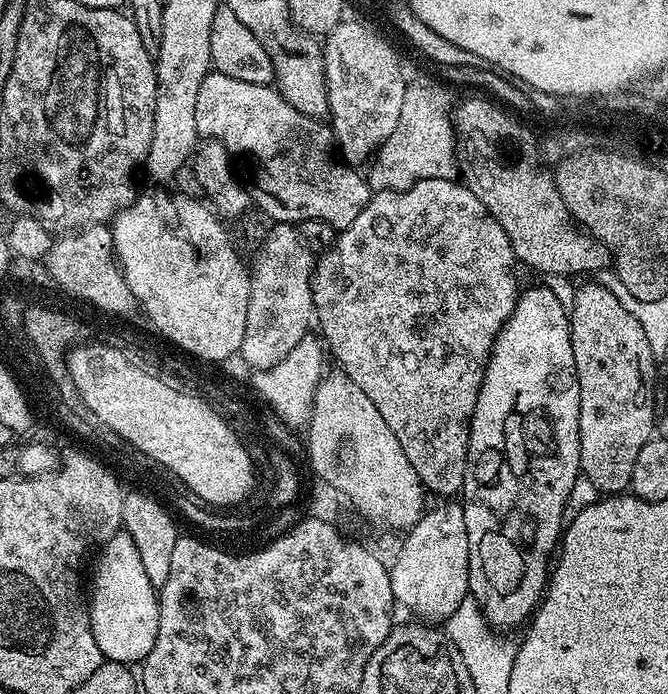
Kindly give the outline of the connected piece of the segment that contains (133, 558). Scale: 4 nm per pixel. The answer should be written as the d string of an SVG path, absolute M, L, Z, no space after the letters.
M121 530L104 541L99 549L96 569L92 572L92 596L87 601L88 617L94 630L94 642L102 650L105 661L113 660L129 666L143 662L154 646L160 621L158 589L146 578L138 546Z

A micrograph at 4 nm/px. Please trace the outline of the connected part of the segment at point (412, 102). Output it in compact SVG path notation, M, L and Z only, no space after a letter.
M412 83L404 90L401 113L394 134L375 153L366 179L369 189L404 192L423 179L450 179L458 176L458 145L452 119L452 101L444 92Z

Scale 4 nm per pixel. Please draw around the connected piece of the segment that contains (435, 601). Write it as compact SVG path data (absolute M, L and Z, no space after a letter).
M440 502L437 508L429 507L413 528L407 529L404 541L396 552L396 561L391 561L392 599L397 605L409 608L413 617L424 622L443 621L466 599L468 590L468 539L466 538L466 518L464 506L460 502Z

